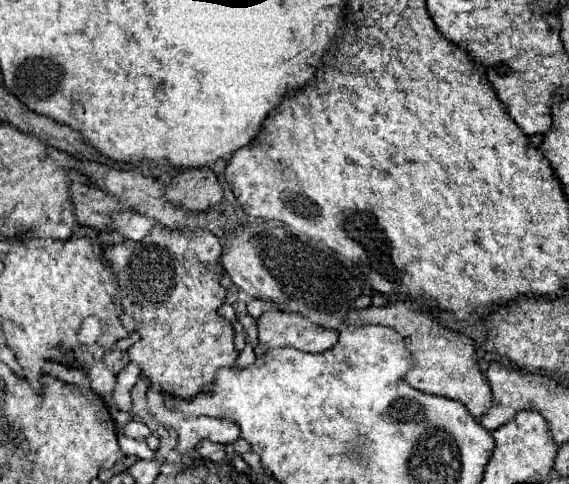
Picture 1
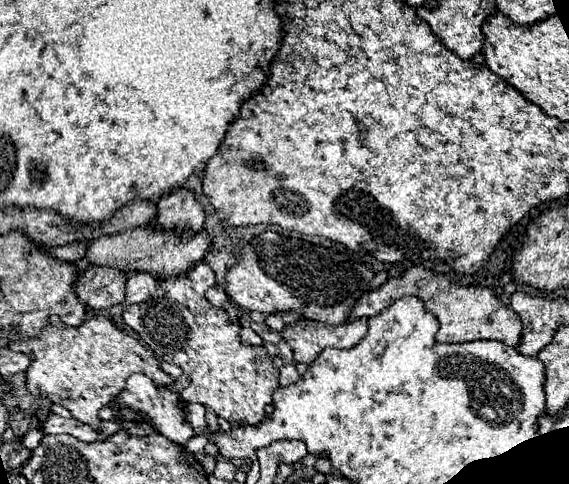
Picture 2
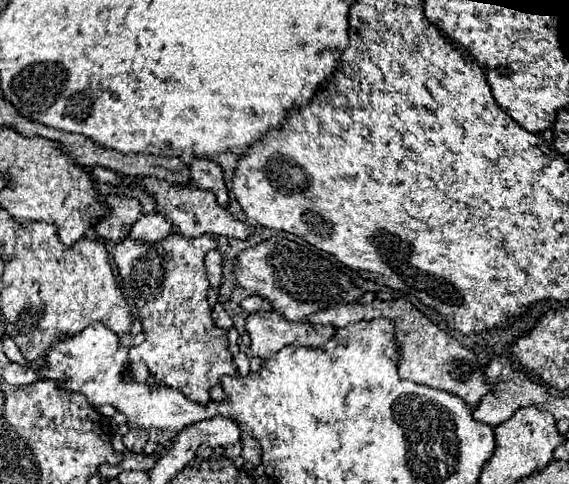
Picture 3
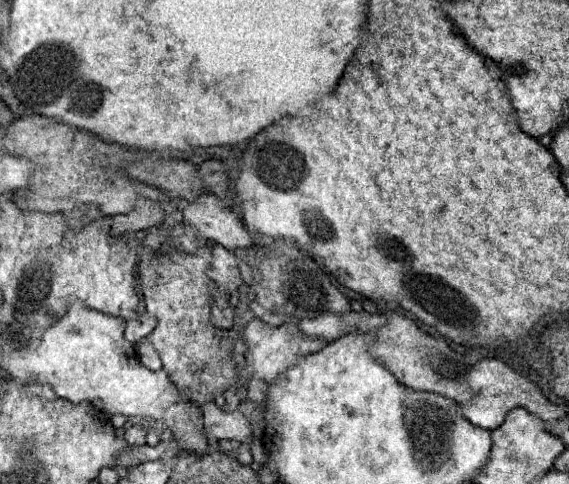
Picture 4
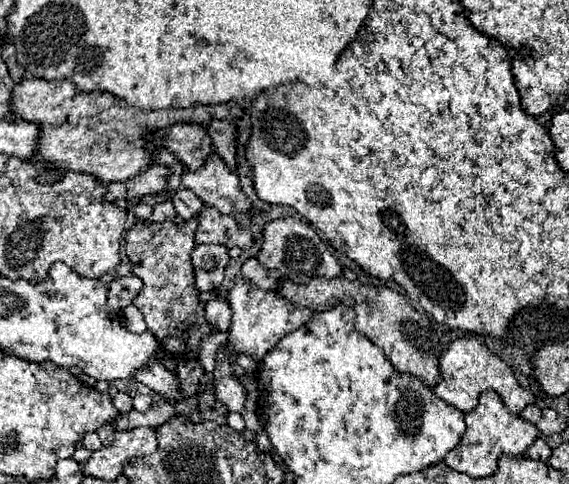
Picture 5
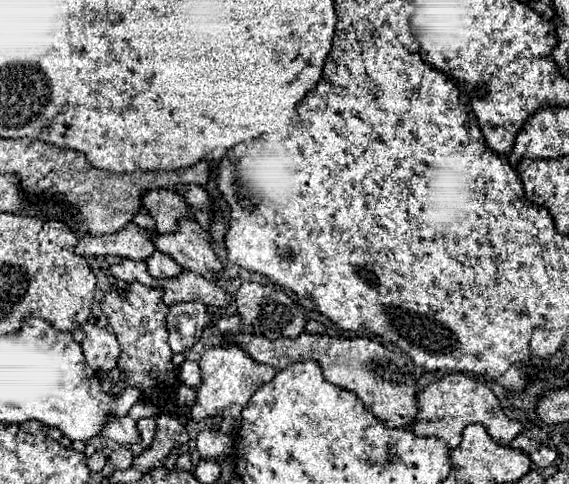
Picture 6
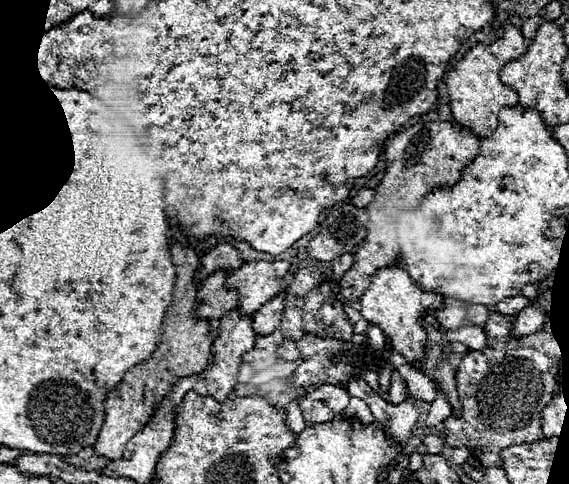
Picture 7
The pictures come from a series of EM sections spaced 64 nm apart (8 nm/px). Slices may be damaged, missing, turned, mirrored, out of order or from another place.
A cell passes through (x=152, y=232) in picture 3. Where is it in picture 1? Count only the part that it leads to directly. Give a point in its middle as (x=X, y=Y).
(x=134, y=228)

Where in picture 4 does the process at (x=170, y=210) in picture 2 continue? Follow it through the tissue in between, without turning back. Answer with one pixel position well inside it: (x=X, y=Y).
(x=214, y=172)

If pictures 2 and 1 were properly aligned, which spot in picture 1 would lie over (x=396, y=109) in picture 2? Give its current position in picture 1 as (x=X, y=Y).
(x=431, y=155)

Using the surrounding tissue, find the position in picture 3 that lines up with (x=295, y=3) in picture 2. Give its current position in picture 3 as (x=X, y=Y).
(x=362, y=15)

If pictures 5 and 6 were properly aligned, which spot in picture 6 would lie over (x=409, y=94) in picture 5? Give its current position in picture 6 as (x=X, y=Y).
(x=370, y=138)

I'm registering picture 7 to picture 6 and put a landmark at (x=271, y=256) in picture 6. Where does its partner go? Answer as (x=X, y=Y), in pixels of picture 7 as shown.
(x=283, y=217)

